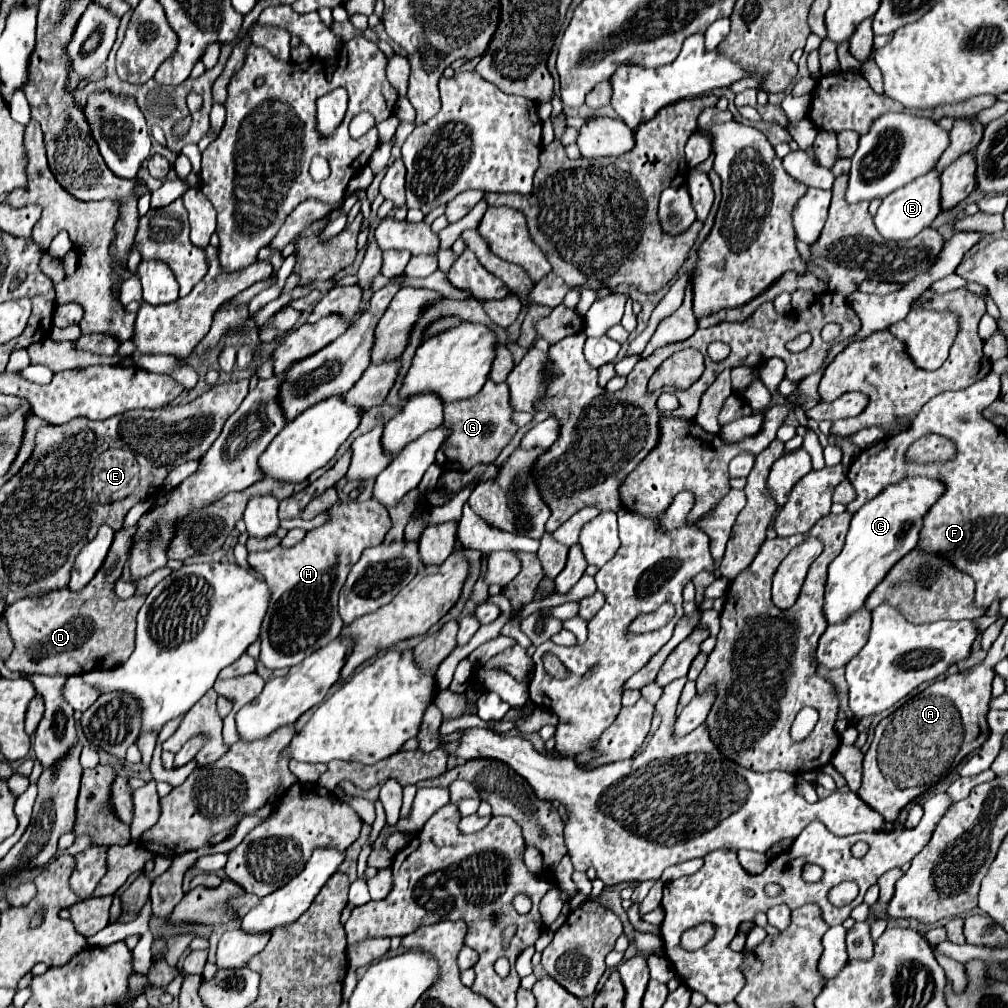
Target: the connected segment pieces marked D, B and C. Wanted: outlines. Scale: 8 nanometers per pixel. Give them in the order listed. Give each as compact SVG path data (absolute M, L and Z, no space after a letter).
M129 528L115 534L103 566L81 592L71 594L67 588L53 590L39 598L17 600L5 608L9 632L15 642L13 654L5 660L9 670L19 674L73 676L97 668L115 668L131 656L135 646L135 616L146 596L134 595L129 600L119 600L113 596L113 584L127 562L127 550L131 546L133 532L135 530Z
M931 170L925 176L919 176L919 180L913 180L911 184L895 190L891 196L883 198L883 202L875 214L877 232L889 240L907 240L907 238L919 234L921 230L925 230L927 226L931 226L931 222L941 212L939 188L941 188L939 174L935 170Z
M905 478L899 484L887 486L877 498L867 502L859 512L853 514L849 532L845 536L843 550L829 564L823 614L827 624L845 622L853 612L865 606L867 596L887 576L887 572L911 552L917 544L923 514L943 494L943 484L929 478Z

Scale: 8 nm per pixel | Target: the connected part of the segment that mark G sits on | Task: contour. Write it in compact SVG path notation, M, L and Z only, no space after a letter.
M489 378L475 398L447 404L443 428L451 430L451 434L447 436L447 442L443 442L437 454L437 466L441 470L469 470L475 464L493 462L517 434L517 426L511 422L509 386L505 382L495 384Z

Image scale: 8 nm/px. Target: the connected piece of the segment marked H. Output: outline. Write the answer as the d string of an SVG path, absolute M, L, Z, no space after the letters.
M339 500L329 512L331 520L325 526L307 532L299 544L249 554L249 564L257 568L271 586L271 602L261 626L259 656L271 670L295 666L339 636L343 622L337 612L337 594L361 552L369 546L379 546L391 526L387 510L375 500Z

